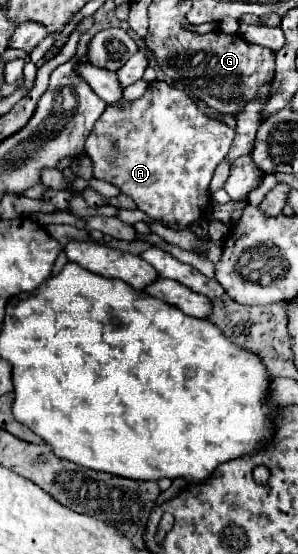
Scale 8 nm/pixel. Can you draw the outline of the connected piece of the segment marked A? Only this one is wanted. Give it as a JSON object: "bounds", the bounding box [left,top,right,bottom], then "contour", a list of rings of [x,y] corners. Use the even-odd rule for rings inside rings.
{"bounds":[86,80,234,230],"contour":[[[152,80],[142,98],[104,110],[88,136],[86,154],[94,162],[94,178],[118,186],[150,218],[184,230],[204,218],[200,206],[207,210],[210,204],[212,174],[228,154],[232,136],[234,130],[204,116],[186,90]]]}

